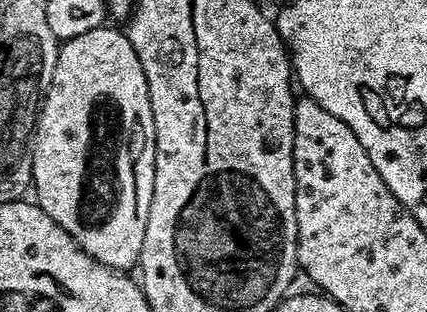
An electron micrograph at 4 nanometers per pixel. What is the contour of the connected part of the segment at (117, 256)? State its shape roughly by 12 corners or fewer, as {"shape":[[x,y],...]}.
{"shape":[[61,45],[35,201],[105,268],[140,261],[156,171],[142,64]]}

